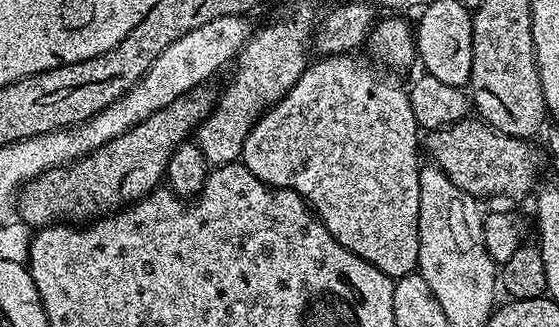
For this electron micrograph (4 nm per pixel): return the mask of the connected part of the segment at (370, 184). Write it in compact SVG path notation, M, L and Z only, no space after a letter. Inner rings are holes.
M354 53L344 55L327 55L319 58L319 63L311 62L301 77L292 85L292 89L286 96L275 103L265 115L259 119L258 124L248 133L244 141L241 162L245 163L246 168L260 181L264 181L269 187L286 187L290 191L295 191L312 208L315 215L321 219L322 224L352 253L356 253L364 261L376 265L391 279L397 281L403 279L405 275L415 274L420 257L420 237L418 236L418 222L420 221L420 162L418 163L418 151L420 155L420 128L416 117L412 113L410 97L405 86L401 87L389 74L383 73L373 62L365 63Z

